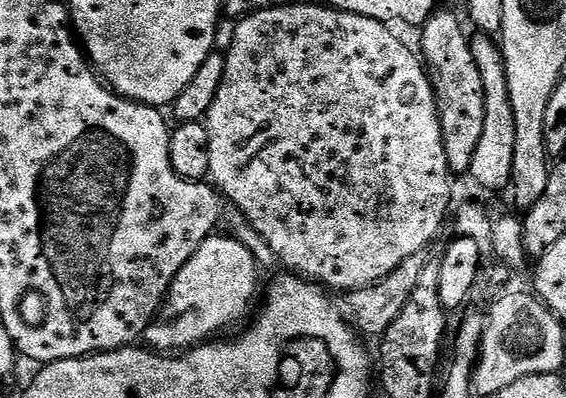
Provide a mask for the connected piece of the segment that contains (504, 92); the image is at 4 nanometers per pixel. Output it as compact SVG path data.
M477 34L471 41L473 58L481 73L482 85L485 87L485 123L484 133L478 142L470 174L490 192L503 191L510 185L513 170L513 155L516 149L517 132L516 116L513 114L512 102L509 98L507 70L504 67L503 51L492 37Z

